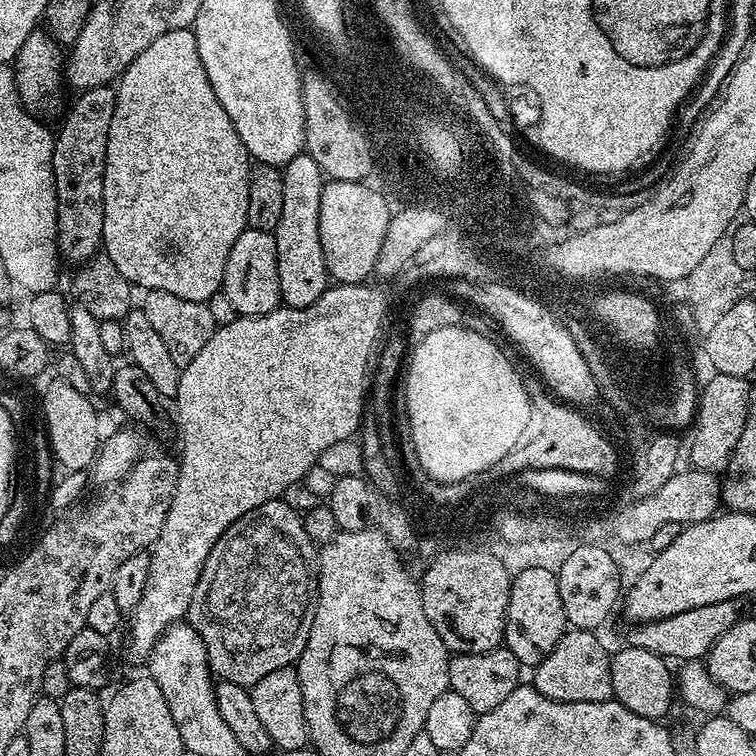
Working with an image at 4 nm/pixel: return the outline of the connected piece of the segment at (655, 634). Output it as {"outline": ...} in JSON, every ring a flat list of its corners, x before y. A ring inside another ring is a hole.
{"outline":[[736,600,726,602,710,602,710,606,697,606,695,610,682,610,682,614,674,614,661,620,646,620,631,625,628,632,627,647,650,650,650,654,658,654,669,661,687,662,703,661,708,651,730,630,738,619]]}

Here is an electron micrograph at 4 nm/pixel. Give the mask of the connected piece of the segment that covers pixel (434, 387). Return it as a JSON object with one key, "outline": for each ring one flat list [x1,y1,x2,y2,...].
{"outline":[[446,328,444,330,438,330,431,332,430,334,423,336,420,338,419,342,415,345,416,348,413,350,411,349,410,352,410,359,407,361,406,364,406,375,403,377,402,380,402,388,404,384,404,408,406,411,408,411,408,432,410,435,412,435,412,448,414,451,416,451,416,460,418,463,420,463,420,468,422,471,425,472,426,475,429,476,429,481,432,482,439,482,439,483,458,483,459,480,472,480,473,478,476,478,476,475,478,474,484,474,486,473,488,462,491,462,492,460,496,460,501,456,501,454,504,453,504,451,507,451,508,447,511,446,511,444,516,441,516,435,518,435,518,430,523,427,523,420,524,415,526,415,526,401,524,400,524,391,522,391,521,388,518,387,516,384,516,375,513,374,510,369,508,369,508,364,503,364,503,360,506,359,506,351,503,347,499,348,498,345,496,345,497,341,493,339,491,336,483,336,482,334,474,334,474,330,470,330,469,328]]}

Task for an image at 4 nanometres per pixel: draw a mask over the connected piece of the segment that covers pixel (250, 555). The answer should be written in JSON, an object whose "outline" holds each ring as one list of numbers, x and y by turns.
{"outline":[[287,499,271,500,242,514,242,518,238,518,238,522,231,524,222,534,222,538,218,538,218,542,214,542,200,571,198,586,194,586,194,598,190,598,186,622,202,638,208,655,208,667,220,680,251,686,257,684,262,678,266,678,266,674,274,674,274,670,293,667,299,660,302,650,306,646,306,638,310,638,310,626,314,622,316,613,316,598,320,594,318,590,318,544,312,541,311,534,304,529,303,518,305,517]]}

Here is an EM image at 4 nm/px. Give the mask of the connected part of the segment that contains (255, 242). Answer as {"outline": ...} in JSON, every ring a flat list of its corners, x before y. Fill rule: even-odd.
{"outline":[[247,227,242,234,238,234,238,242,234,242,234,250,230,250,230,258,226,258,222,290,226,298,234,302,237,316,265,316,281,307,278,250,273,233]]}

